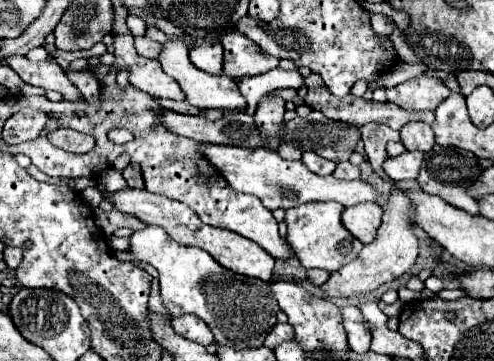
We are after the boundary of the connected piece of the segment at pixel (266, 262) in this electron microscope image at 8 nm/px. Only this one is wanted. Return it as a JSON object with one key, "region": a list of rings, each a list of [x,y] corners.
{"region":[[[122,189],[122,191],[116,191],[116,193],[102,191],[102,195],[112,201],[114,209],[120,209],[122,213],[134,215],[140,221],[144,221],[146,225],[162,227],[180,245],[198,247],[198,249],[208,251],[214,257],[216,263],[220,263],[222,267],[230,269],[234,273],[240,273],[240,275],[246,275],[246,277],[258,277],[262,281],[270,281],[270,277],[272,277],[274,257],[268,255],[260,245],[256,245],[254,241],[250,241],[250,239],[246,239],[246,237],[242,237],[242,235],[238,235],[234,231],[218,229],[218,227],[202,223],[200,217],[180,201],[168,199],[164,195],[148,193],[146,189]]]}

